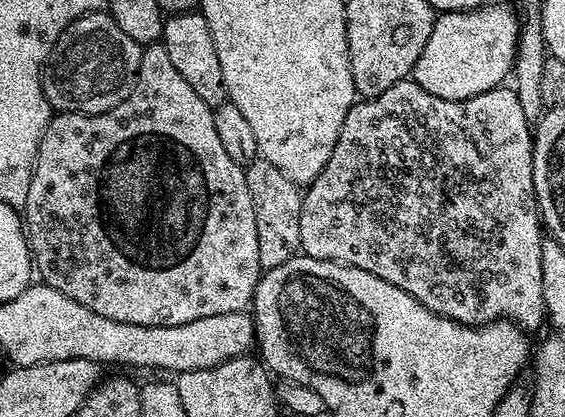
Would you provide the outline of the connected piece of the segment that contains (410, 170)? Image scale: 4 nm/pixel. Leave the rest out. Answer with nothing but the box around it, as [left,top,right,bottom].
[300,78,546,330]

